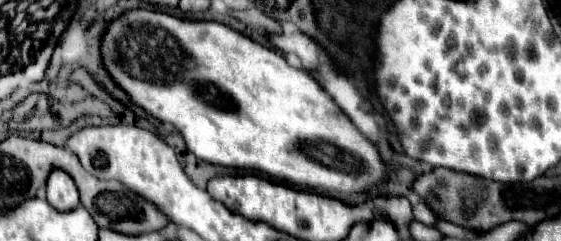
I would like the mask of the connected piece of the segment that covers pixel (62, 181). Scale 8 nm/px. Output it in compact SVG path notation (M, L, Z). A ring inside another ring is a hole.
M52 170L46 188L48 188L48 202L60 212L72 210L80 204L76 184L64 170Z

